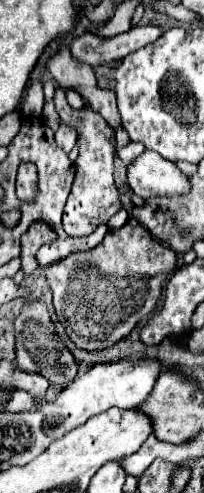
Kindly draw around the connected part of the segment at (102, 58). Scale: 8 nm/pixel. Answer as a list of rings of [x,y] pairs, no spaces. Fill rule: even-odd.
[[[148,25],[148,27],[132,27],[126,33],[120,33],[116,37],[98,37],[94,33],[84,33],[82,37],[76,37],[70,45],[70,53],[76,61],[86,63],[90,67],[106,65],[124,59],[132,51],[156,41],[164,31],[160,27]]]

